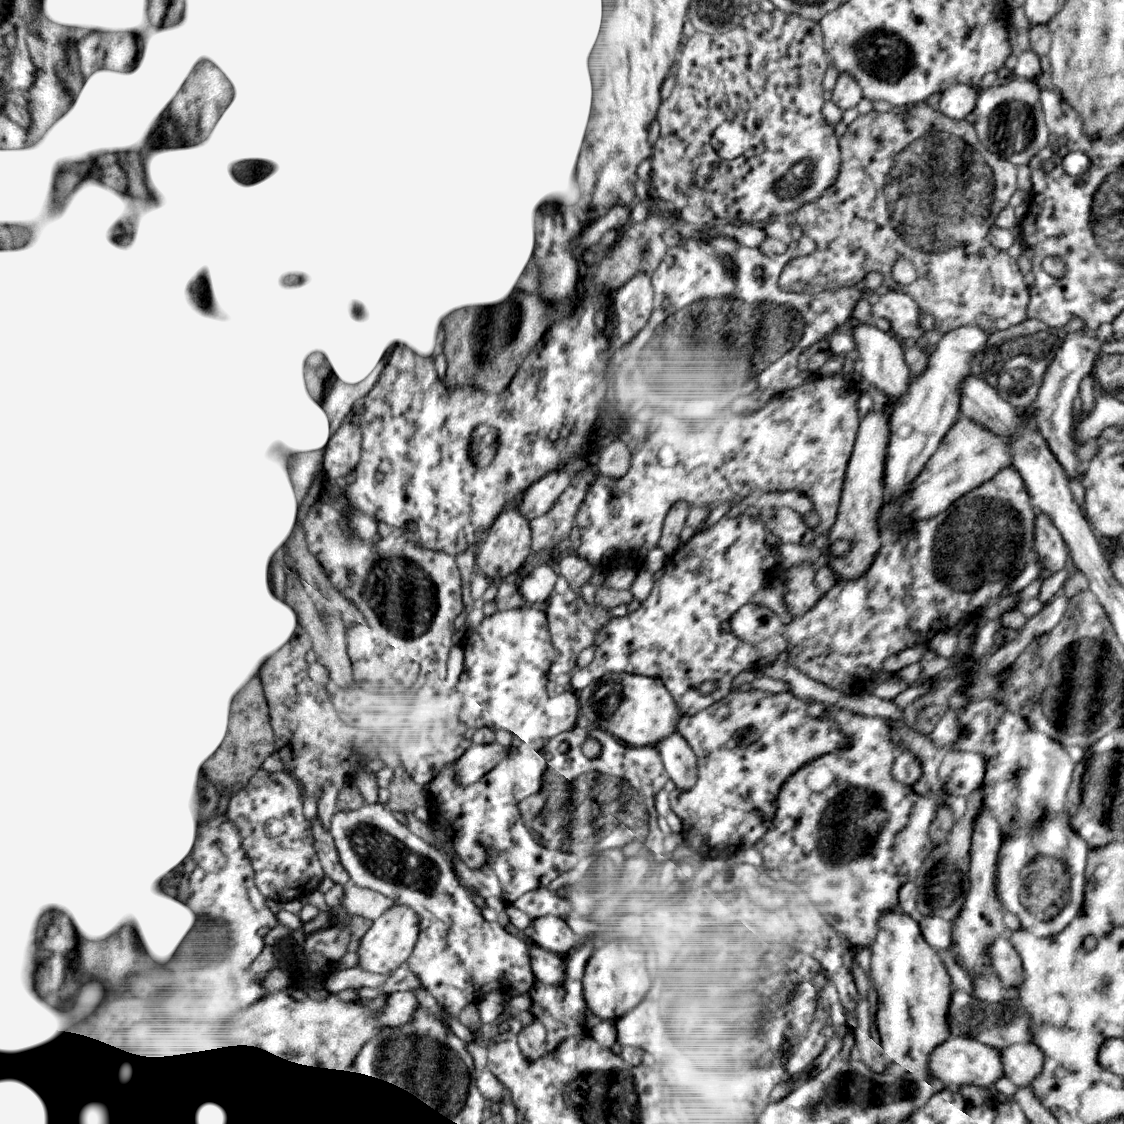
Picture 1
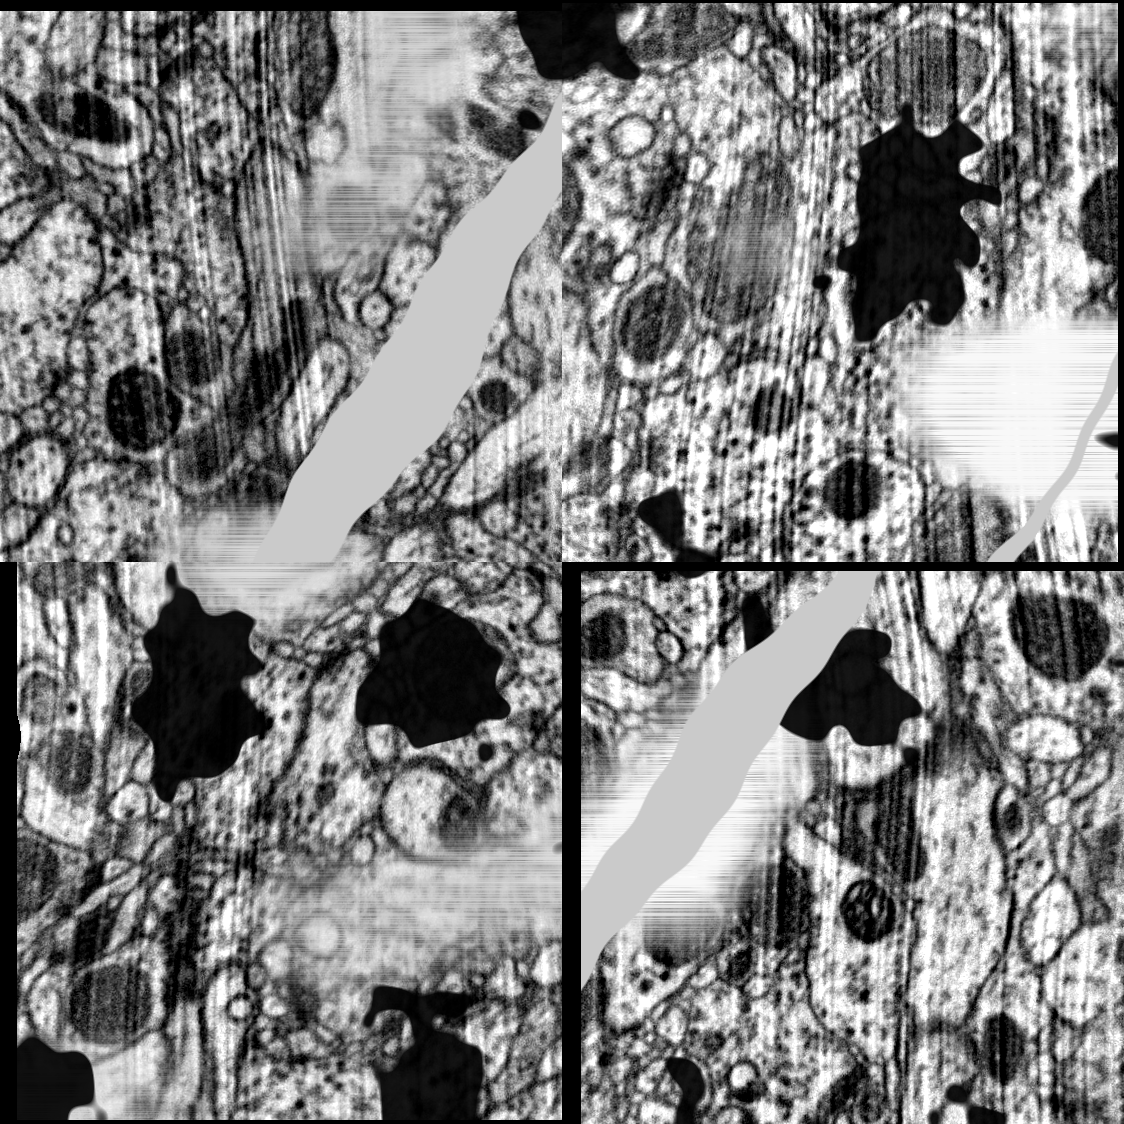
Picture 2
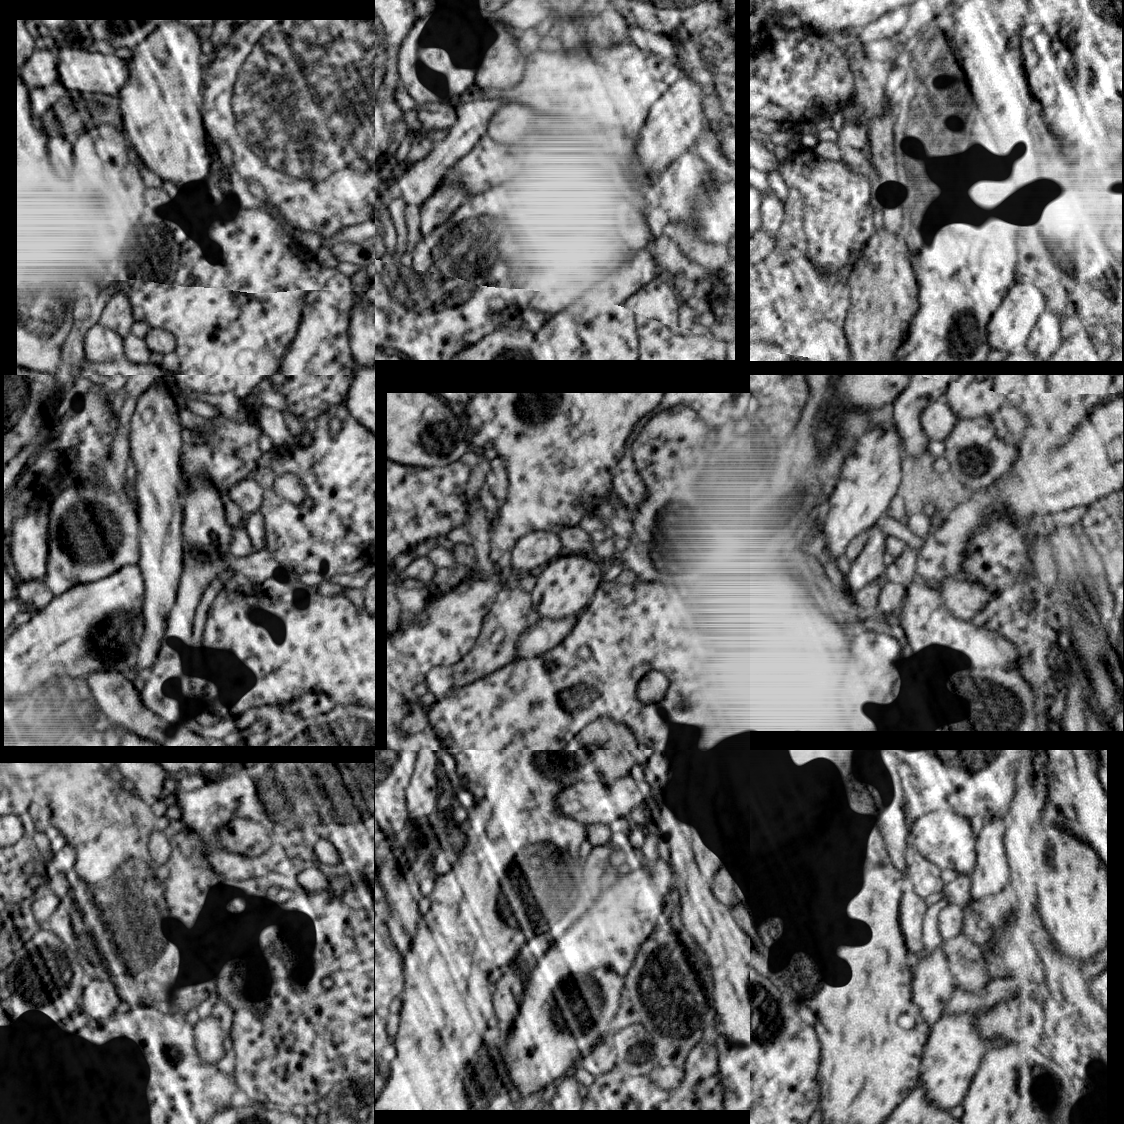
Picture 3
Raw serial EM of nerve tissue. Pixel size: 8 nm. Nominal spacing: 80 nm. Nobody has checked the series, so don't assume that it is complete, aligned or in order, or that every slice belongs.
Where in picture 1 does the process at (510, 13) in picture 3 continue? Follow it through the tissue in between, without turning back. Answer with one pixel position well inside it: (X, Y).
(534, 1039)

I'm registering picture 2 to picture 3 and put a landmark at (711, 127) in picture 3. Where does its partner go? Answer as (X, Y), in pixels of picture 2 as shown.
(105, 49)

